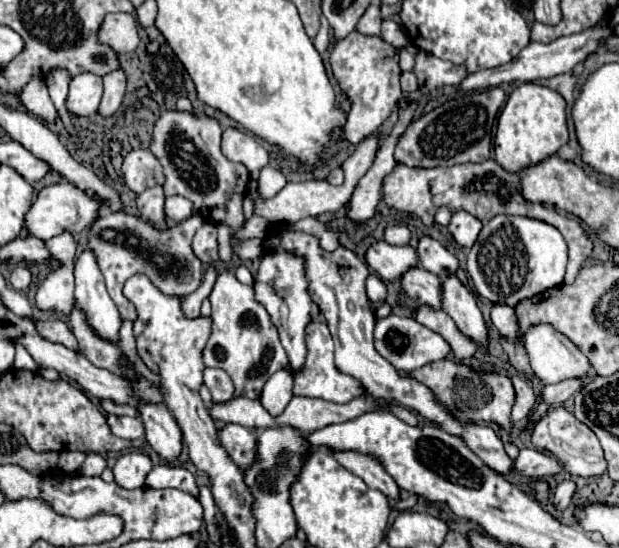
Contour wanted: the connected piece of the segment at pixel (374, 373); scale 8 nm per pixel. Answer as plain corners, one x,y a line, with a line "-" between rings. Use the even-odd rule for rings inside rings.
279,232
271,234
265,238
265,250
291,250
295,254
301,254
307,258
307,278
309,278
309,290
313,296
313,302
321,308
323,316
327,318
327,326
331,330
331,336
335,340
335,366
339,366
341,374
357,378
365,390
375,398
375,400
387,400
387,402
397,402
429,422
435,422
441,430
461,438
489,468
493,468
499,474
511,474
515,472
515,460
511,460
503,448
501,438
497,432
487,426
487,424
477,424
477,422
461,422
455,418
447,406
435,398
433,390
417,382
415,378
397,372
383,356
379,356
373,348
373,326
375,326
375,316
369,306
369,298
365,296
365,278
369,276
369,268
363,260
359,260
351,250
339,248
333,254
321,250
319,242
315,236
305,234
305,232

